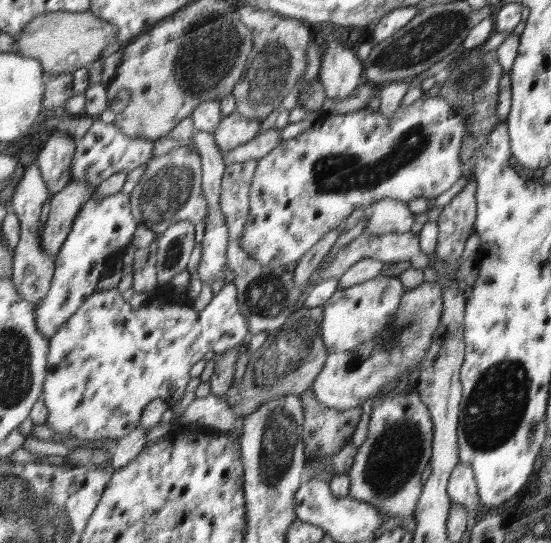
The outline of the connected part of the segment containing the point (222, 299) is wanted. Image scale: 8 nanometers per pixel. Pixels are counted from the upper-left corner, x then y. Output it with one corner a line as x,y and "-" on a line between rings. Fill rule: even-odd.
227,282
212,297
200,313
192,307
180,307
172,303
148,303
140,311
132,311
122,299
122,289
98,290
82,309
74,313
74,321
66,320
66,329
58,337
49,337
48,380
43,392
46,405
46,426
66,437
78,437
84,442
108,437
118,438
128,435
138,427
142,411
156,397
164,400
168,409
180,401
184,387
190,381
191,367
202,360
208,351
224,354
241,345
249,335
248,321
242,315
237,302
237,287

